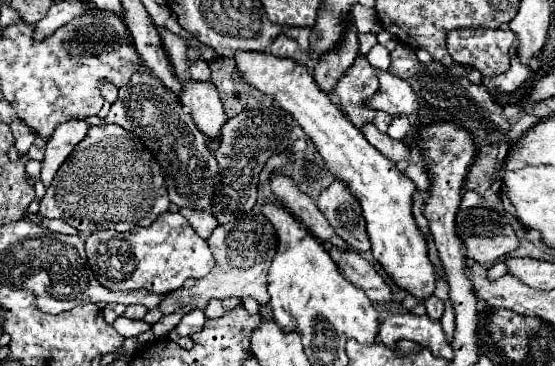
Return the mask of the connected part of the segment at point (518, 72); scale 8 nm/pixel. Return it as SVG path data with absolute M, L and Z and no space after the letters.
M517 58L511 60L511 68L497 76L497 78L483 78L483 86L487 86L489 90L499 88L501 92L513 92L517 88L521 88L521 84L525 84L525 80L531 76L529 66L523 66L517 62Z

